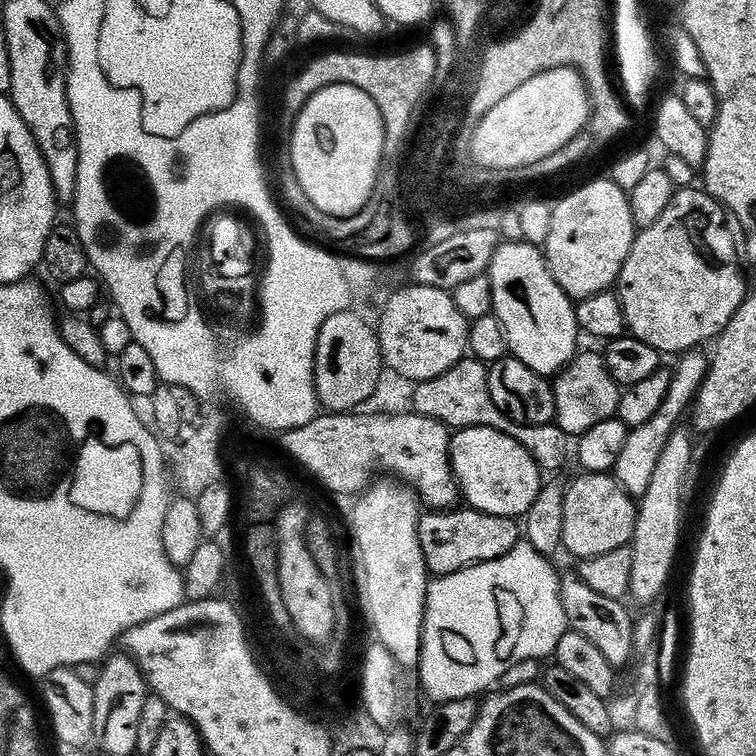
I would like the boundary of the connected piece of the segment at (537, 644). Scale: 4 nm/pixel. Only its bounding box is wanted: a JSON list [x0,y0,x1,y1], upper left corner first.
[420,542,568,702]

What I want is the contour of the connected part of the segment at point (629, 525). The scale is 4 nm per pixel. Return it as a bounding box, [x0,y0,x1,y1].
[562,471,637,561]

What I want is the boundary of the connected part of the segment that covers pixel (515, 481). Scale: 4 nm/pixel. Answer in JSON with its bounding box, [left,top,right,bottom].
[448,426,542,518]

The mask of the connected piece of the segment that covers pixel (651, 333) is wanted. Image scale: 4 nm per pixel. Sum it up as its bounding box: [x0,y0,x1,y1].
[614,186,746,354]

